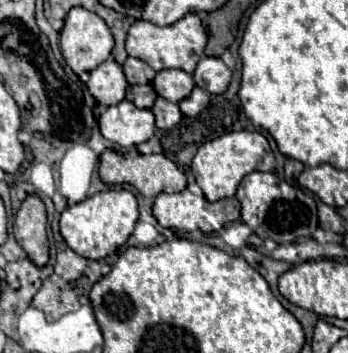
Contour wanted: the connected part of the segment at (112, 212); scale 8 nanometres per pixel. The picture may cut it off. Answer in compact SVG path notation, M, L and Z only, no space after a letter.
M109 189L95 193L93 197L87 197L85 201L73 207L67 207L61 213L59 227L65 243L73 251L89 259L103 259L107 255L113 255L121 245L125 245L125 241L133 233L137 219L139 219L139 211L137 211L135 195L127 189Z

